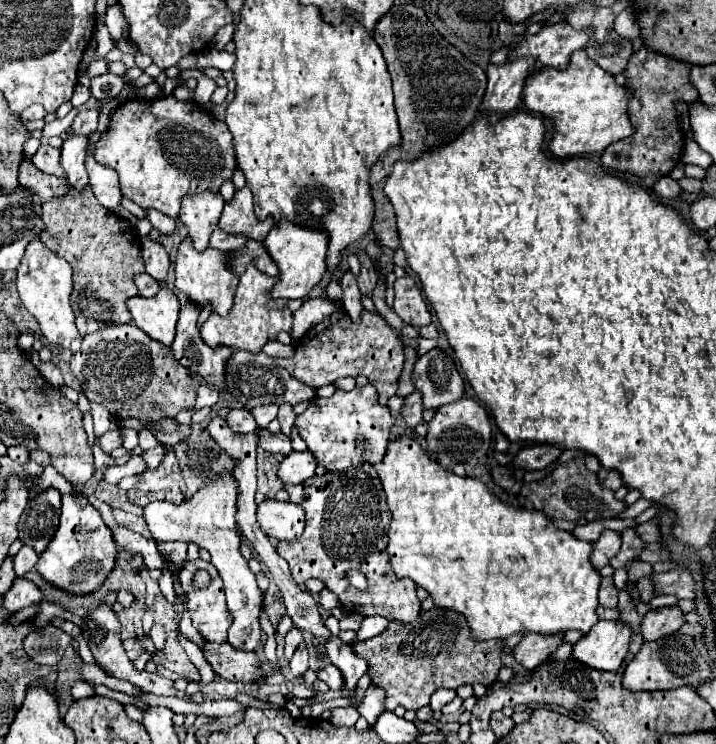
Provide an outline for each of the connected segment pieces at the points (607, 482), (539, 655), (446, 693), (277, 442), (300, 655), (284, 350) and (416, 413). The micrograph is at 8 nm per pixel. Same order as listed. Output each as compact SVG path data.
M599 469L597 471L597 479L611 491L617 491L621 485L623 485L623 479L619 477L619 473L615 471L609 471L609 469Z
M529 633L527 637L523 637L523 641L519 641L513 647L513 657L527 669L533 671L537 665L541 665L543 661L547 661L547 657L563 643L563 635L555 635L555 637L543 637L537 633Z
M437 689L431 697L431 709L433 711L441 711L449 701L455 699L455 689Z
M259 429L259 445L267 451L267 453L279 453L279 455L289 455L293 451L289 437L285 437L285 433L271 433L269 429Z
M301 645L301 647L295 651L289 667L291 667L291 671L293 671L295 677L303 677L303 675L305 675L305 671L309 669L309 653L307 653L305 645Z
M267 343L263 352L269 357L290 358L293 357L293 347L282 343Z
M411 393L409 397L405 397L403 401L403 409L401 409L401 415L405 419L405 423L413 429L417 423L421 423L421 415L423 415L423 407L421 407L421 397L419 393Z

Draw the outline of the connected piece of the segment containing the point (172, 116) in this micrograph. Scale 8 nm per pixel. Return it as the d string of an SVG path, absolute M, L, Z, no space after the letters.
M129 99L113 115L109 129L95 147L99 165L113 167L119 175L123 197L143 209L157 209L177 217L181 199L203 191L219 191L235 171L235 153L225 121L219 121L189 101Z

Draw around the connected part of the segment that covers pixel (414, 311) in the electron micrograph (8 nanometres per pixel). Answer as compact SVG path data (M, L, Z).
M409 275L395 281L393 311L403 319L403 323L409 323L413 327L431 323L431 313L423 301L421 289L417 287L417 281Z

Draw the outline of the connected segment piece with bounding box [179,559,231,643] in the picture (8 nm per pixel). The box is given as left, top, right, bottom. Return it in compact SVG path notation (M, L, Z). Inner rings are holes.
M195 559L183 567L179 579L189 599L189 613L193 619L193 627L197 627L203 639L207 641L215 643L227 641L227 625L231 625L231 615L227 613L223 581L217 569L203 559ZM197 569L205 569L211 573L213 583L207 589L193 589L191 577Z

